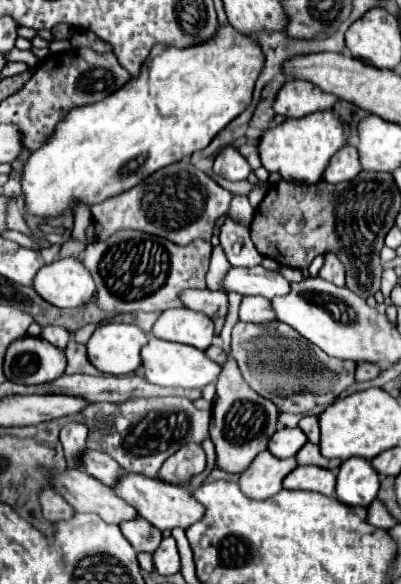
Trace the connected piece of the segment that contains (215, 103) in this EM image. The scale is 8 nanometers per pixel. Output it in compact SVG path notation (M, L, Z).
M229 24L227 26L219 26L217 28L217 36L213 36L213 40L205 40L205 44L195 44L193 48L173 48L173 46L159 44L149 54L149 60L145 60L145 64L141 68L141 74L137 78L131 78L129 84L125 84L125 88L119 88L117 92L113 92L111 96L107 96L101 102L73 108L67 114L67 118L57 126L57 130L49 138L49 142L31 154L31 158L27 160L27 164L23 168L23 196L25 196L25 204L27 204L29 212L33 212L37 216L57 216L65 208L71 208L75 200L77 202L85 202L89 206L91 204L97 204L97 202L103 202L103 200L107 200L111 196L117 196L117 194L133 188L139 182L143 182L147 176L151 176L159 168L165 168L165 166L169 166L173 162L179 162L183 158L189 158L195 150L203 150L213 140L213 136L217 132L221 132L231 120L235 120L251 104L253 88L255 88L255 82L257 82L257 76L261 74L261 68L263 68L261 46L251 36L241 36L241 32L237 32Z

